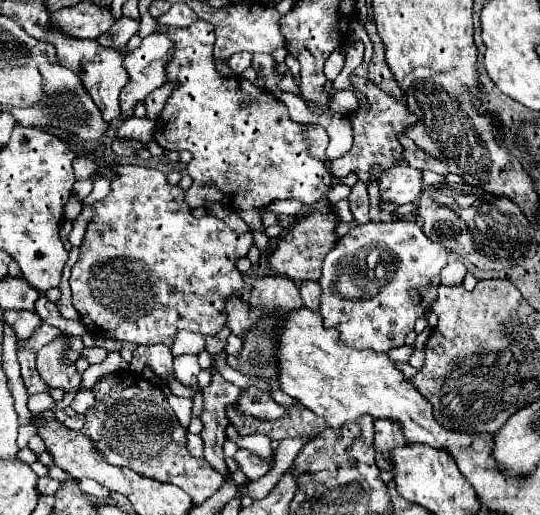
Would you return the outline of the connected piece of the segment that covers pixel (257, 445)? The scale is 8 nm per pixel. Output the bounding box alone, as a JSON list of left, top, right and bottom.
[227,425,275,467]

